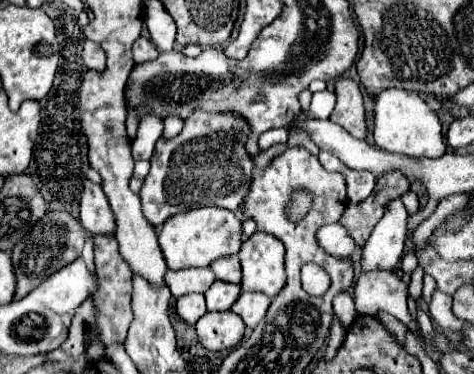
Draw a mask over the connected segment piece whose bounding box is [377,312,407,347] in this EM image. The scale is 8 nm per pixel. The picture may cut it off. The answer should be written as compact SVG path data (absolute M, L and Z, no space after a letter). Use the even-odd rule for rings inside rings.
M386 312L378 313L377 319L383 323L383 327L391 333L391 337L397 341L397 345L399 347L403 347L405 345L405 333L407 333L407 327L399 321L399 319L395 319L393 315L387 315Z

